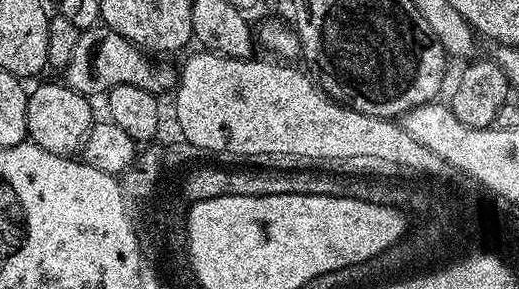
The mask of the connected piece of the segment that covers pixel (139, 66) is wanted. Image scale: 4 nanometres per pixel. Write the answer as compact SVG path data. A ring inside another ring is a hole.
M96 25L88 31L81 31L77 37L77 45L73 45L73 53L65 68L65 82L74 91L88 97L102 96L112 87L119 85L135 85L140 89L151 91L155 96L162 96L162 91L170 92L177 82L177 71L167 61L160 61L148 52L134 47L121 33L112 27Z

